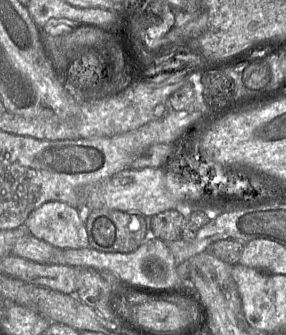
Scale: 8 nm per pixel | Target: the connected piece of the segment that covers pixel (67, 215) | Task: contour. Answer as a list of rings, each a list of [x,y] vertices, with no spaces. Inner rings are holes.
[[[46,202],[30,213],[24,226],[28,234],[59,249],[88,247],[87,215],[63,202]]]

